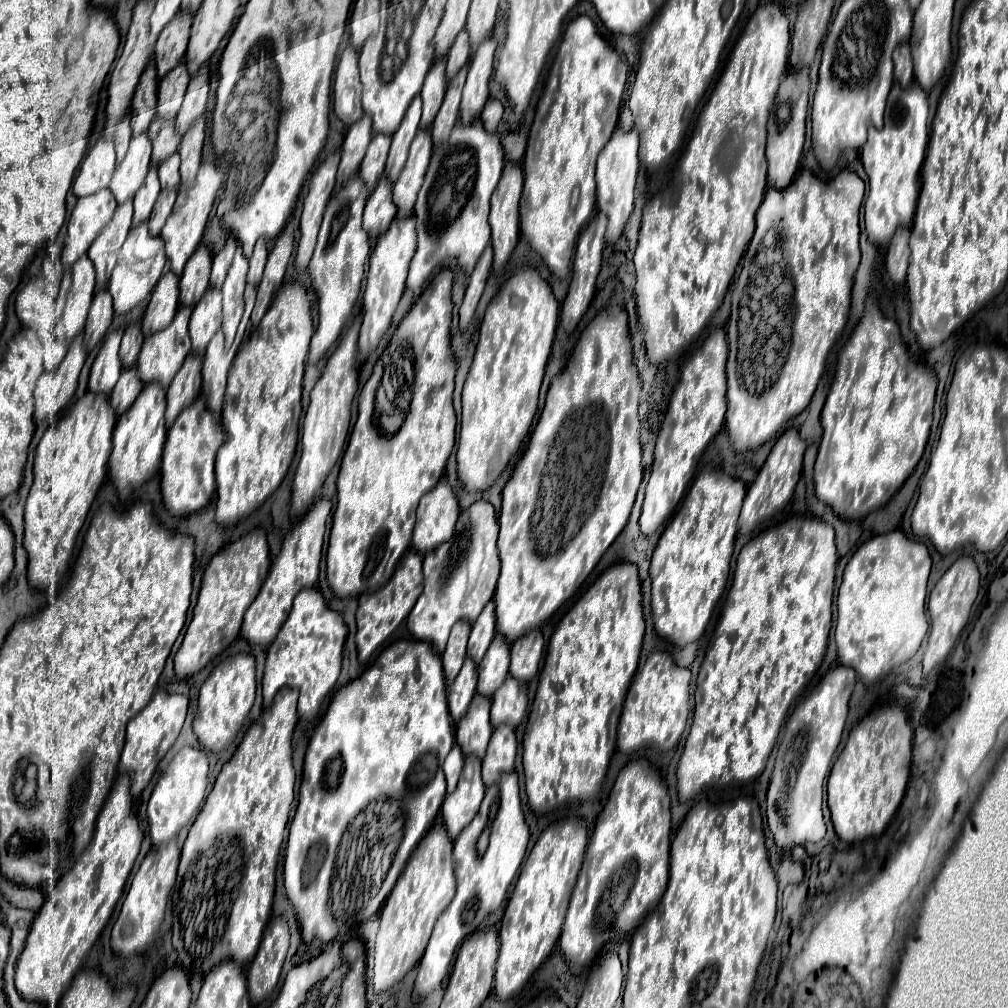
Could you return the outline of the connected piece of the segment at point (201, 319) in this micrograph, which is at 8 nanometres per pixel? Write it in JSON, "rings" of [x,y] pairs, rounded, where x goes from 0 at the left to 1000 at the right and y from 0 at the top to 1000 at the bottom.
{"rings":[[[207,286],[199,300],[191,306],[188,317],[188,333],[189,333],[189,347],[193,351],[201,351],[207,337],[219,325],[219,290],[215,286]]]}

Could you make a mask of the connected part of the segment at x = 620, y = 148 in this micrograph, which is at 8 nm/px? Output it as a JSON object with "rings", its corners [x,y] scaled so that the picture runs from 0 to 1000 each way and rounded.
{"rings":[[[610,127],[606,139],[600,143],[600,147],[594,151],[592,157],[592,171],[590,171],[590,181],[592,181],[592,206],[602,214],[602,232],[600,238],[604,242],[610,242],[618,230],[618,224],[622,222],[626,210],[628,210],[628,188],[630,188],[630,177],[634,169],[634,159],[632,159],[632,129],[616,129]]]}

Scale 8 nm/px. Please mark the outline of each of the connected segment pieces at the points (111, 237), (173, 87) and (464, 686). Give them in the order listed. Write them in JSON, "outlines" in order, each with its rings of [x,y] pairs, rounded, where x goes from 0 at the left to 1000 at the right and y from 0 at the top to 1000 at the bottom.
{"outlines":[[[[128,196],[128,200],[116,204],[116,212],[112,212],[108,224],[104,224],[100,232],[96,232],[92,244],[86,250],[96,270],[96,288],[106,284],[110,276],[110,268],[114,264],[114,250],[124,240],[124,234],[130,226],[130,214],[132,214],[132,198]]],[[[180,60],[178,65],[174,65],[164,77],[158,81],[158,91],[156,91],[156,113],[174,117],[174,113],[180,107],[186,83],[188,83],[188,71],[186,71],[186,62]]],[[[463,651],[461,661],[457,663],[457,669],[451,673],[451,677],[445,681],[445,708],[453,716],[465,702],[467,692],[471,690],[471,681],[473,681],[473,661],[471,657]]]]}

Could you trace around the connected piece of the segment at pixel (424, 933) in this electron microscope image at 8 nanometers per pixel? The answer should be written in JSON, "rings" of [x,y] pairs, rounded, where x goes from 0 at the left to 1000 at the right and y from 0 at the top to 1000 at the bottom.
{"rings":[[[432,817],[410,843],[402,863],[398,865],[392,881],[378,901],[378,921],[372,938],[370,980],[374,986],[386,982],[398,974],[400,968],[418,952],[426,935],[428,923],[445,899],[451,887],[451,863],[449,863],[449,833],[439,817]]]}

